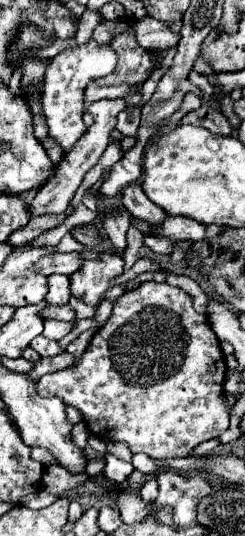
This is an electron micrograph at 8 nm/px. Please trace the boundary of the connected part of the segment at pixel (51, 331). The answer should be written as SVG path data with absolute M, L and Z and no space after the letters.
M44 320L44 336L52 338L52 340L60 340L64 338L68 332L72 330L72 324L60 322L60 320Z

